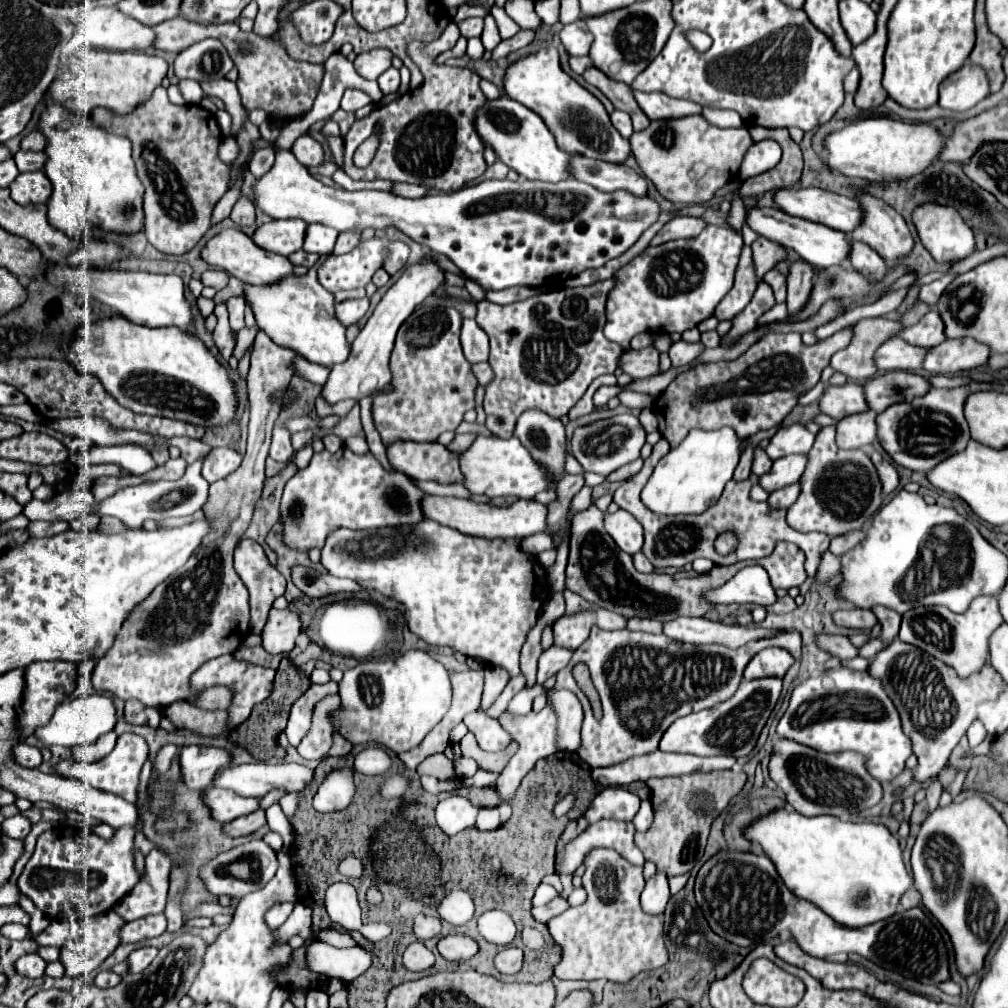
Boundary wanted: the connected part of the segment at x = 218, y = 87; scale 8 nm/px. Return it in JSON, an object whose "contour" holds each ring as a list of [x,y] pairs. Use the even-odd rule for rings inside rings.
{"contour":[[[222,78],[222,80],[204,82],[202,88],[204,88],[206,96],[216,96],[216,98],[220,98],[224,102],[224,110],[232,118],[232,136],[236,138],[236,134],[242,130],[242,126],[244,126],[244,122],[248,118],[248,112],[240,102],[240,92],[238,92],[236,84]]]}

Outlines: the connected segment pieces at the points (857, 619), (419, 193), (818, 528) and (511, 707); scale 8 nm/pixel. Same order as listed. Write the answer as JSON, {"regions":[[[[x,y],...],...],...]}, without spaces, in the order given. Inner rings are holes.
{"regions":[[[[850,608],[850,610],[834,612],[834,622],[838,626],[846,626],[846,628],[854,628],[854,630],[872,630],[878,624],[878,618],[874,616],[872,610]]],[[[396,184],[394,194],[408,196],[408,198],[422,198],[422,196],[428,194],[428,188],[424,188],[424,186],[414,186],[414,184]]],[[[826,426],[816,434],[816,442],[808,452],[808,466],[800,476],[800,496],[786,512],[786,522],[794,530],[822,532],[830,538],[860,530],[882,504],[882,484],[872,460],[862,450],[840,450],[834,434],[834,426]]],[[[524,688],[522,692],[518,692],[512,702],[508,704],[508,712],[514,716],[524,716],[532,710],[532,700],[536,698],[536,688]]]]}

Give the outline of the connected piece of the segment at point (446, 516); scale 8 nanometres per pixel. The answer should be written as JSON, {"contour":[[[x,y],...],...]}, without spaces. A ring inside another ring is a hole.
{"contour":[[[424,496],[422,510],[428,520],[436,520],[442,526],[454,528],[462,534],[472,534],[480,538],[526,538],[536,532],[546,532],[546,506],[534,500],[518,500],[512,506],[492,506],[476,504],[472,500],[452,498],[452,496]]]}

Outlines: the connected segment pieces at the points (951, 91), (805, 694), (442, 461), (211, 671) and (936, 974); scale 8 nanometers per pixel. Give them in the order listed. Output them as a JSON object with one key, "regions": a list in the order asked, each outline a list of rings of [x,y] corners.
{"regions":[[[[966,62],[956,74],[940,84],[940,106],[952,112],[964,112],[990,94],[986,72]]],[[[836,668],[832,672],[824,672],[816,678],[808,678],[800,686],[794,688],[790,706],[782,720],[778,722],[776,734],[788,740],[796,740],[808,748],[814,748],[818,752],[844,752],[844,750],[854,750],[860,752],[868,758],[868,770],[874,778],[880,782],[896,778],[912,754],[912,742],[910,738],[902,732],[900,716],[888,698],[888,694],[882,688],[882,682],[878,678],[872,678],[868,672],[856,672],[848,668]]],[[[394,442],[386,448],[386,456],[394,470],[410,478],[434,480],[440,484],[462,482],[458,454],[448,452],[438,442]]],[[[226,654],[226,656],[220,656],[220,658],[206,662],[192,676],[192,686],[194,686],[194,690],[204,690],[204,688],[210,688],[210,686],[216,686],[216,684],[224,684],[224,686],[232,688],[234,700],[232,700],[232,706],[228,708],[228,714],[230,714],[232,728],[236,728],[238,724],[242,724],[250,716],[254,704],[260,704],[270,694],[274,674],[276,674],[276,670],[272,670],[272,668],[248,666],[248,662],[236,662],[236,658],[232,658],[232,654]]],[[[722,850],[714,854],[698,870],[694,896],[710,928],[736,946],[766,944],[782,930],[788,930],[792,938],[816,958],[826,958],[836,952],[856,952],[882,968],[900,972],[922,984],[940,984],[950,978],[948,950],[942,932],[922,908],[894,914],[892,918],[864,928],[840,926],[818,906],[796,898],[784,886],[774,864],[764,854],[738,850]]]]}

